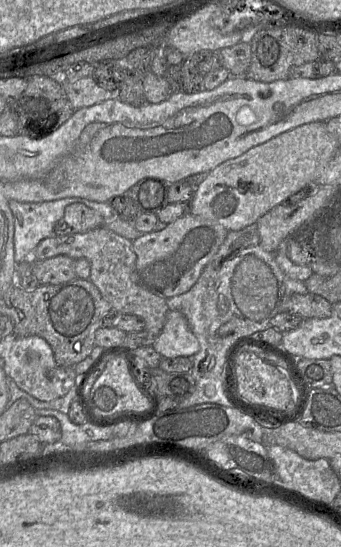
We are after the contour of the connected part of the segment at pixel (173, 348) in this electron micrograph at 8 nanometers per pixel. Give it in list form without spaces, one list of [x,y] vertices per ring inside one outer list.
[[[169,310],[152,347],[163,358],[192,357],[199,351],[199,342],[186,317],[178,310]]]

